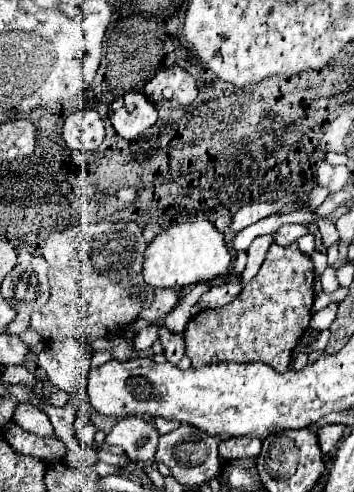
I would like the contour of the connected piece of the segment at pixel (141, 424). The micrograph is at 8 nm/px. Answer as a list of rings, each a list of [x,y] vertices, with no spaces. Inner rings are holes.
[[[129,416],[123,418],[121,422],[117,422],[117,426],[111,430],[111,434],[107,434],[105,442],[107,444],[121,444],[121,448],[125,450],[125,454],[129,456],[129,460],[143,460],[143,462],[151,462],[157,466],[157,470],[161,474],[169,474],[167,466],[163,462],[155,460],[155,450],[157,450],[157,442],[159,442],[159,432],[153,424]]]

